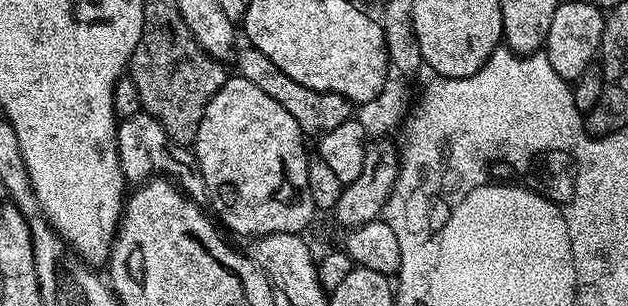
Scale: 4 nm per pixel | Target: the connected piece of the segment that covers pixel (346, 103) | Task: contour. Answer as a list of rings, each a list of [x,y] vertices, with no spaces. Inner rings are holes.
[[[250,47],[242,49],[240,48],[237,53],[237,58],[239,57],[238,76],[249,79],[249,83],[253,83],[253,87],[265,91],[265,95],[269,95],[269,99],[281,103],[281,107],[285,107],[285,111],[289,111],[289,115],[293,115],[293,119],[297,119],[304,134],[322,135],[333,131],[333,127],[341,127],[341,123],[352,120],[353,103],[349,99],[345,99],[345,95],[337,95],[333,91],[313,91],[313,87],[305,87],[301,83],[289,79],[289,75],[285,75],[285,71],[281,71],[277,67],[277,63],[273,63],[273,59],[269,59],[269,55],[265,55],[260,49]]]

